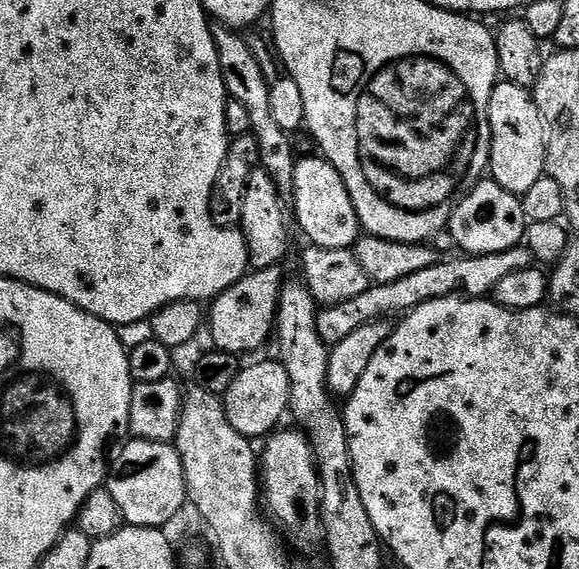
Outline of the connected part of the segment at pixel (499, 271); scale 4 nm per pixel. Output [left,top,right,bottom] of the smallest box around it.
[318,245,531,348]

